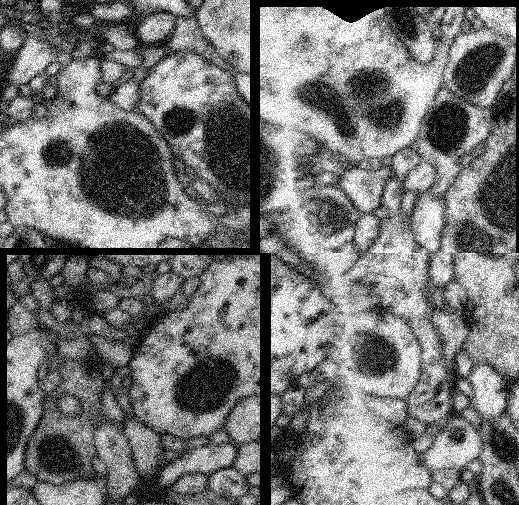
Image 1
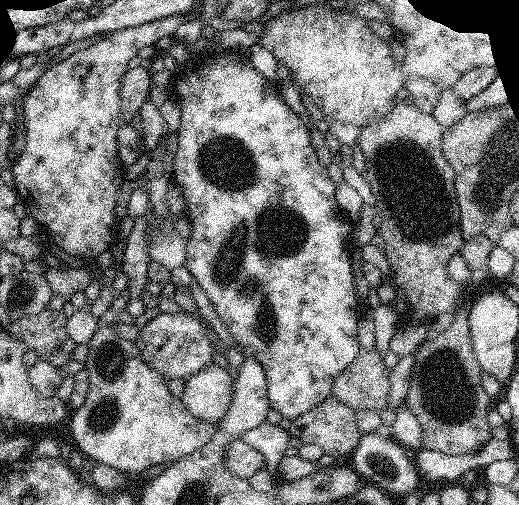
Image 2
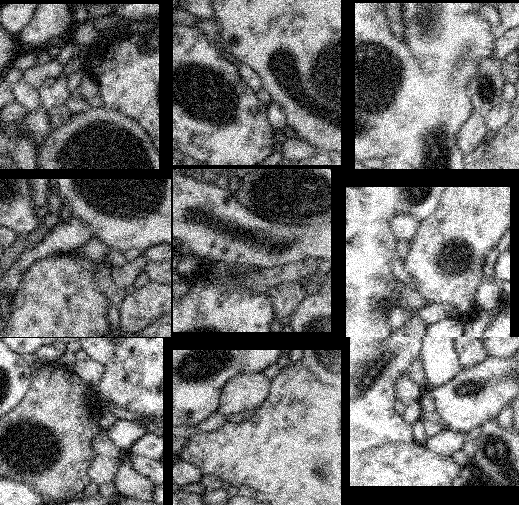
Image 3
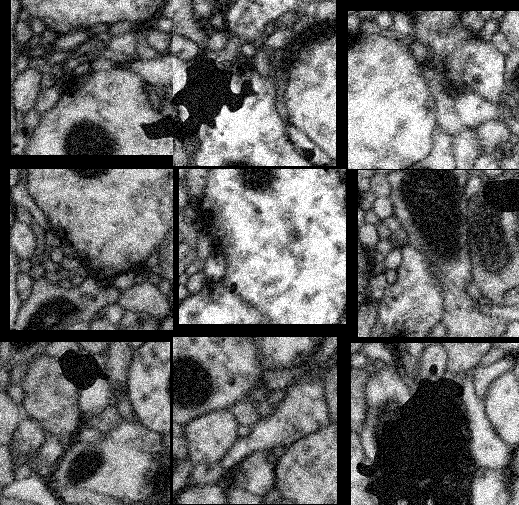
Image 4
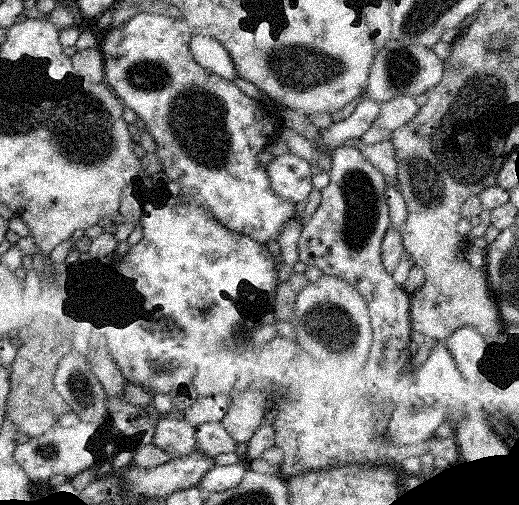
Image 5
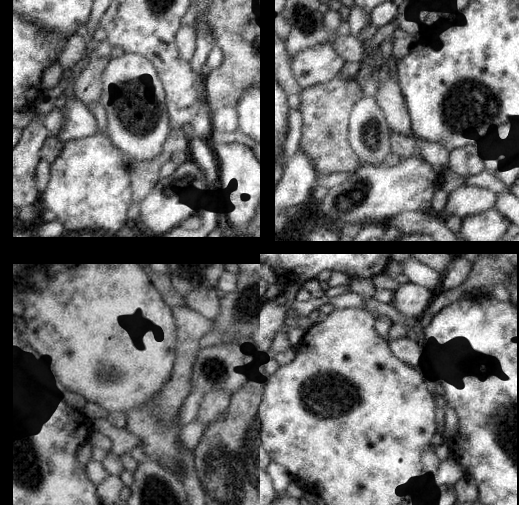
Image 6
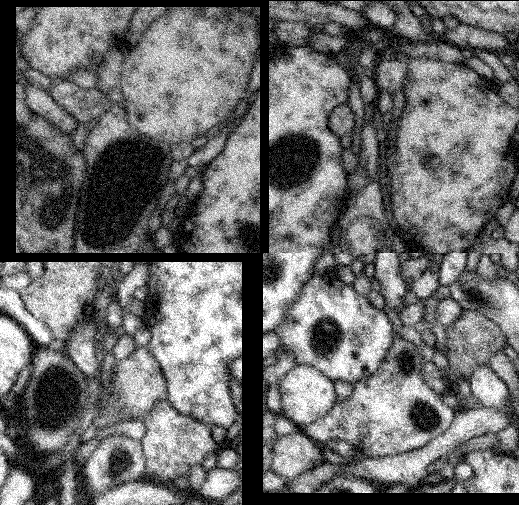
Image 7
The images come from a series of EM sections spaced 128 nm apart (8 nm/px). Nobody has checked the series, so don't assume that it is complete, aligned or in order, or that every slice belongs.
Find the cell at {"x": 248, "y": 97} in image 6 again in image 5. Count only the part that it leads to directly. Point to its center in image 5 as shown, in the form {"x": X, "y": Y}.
{"x": 468, "y": 347}

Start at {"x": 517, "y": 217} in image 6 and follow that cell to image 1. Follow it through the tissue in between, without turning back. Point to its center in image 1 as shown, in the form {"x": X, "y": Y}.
{"x": 228, "y": 483}

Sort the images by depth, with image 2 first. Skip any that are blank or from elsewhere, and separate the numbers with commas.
2, 7, 4, 6, 5, 1, 3

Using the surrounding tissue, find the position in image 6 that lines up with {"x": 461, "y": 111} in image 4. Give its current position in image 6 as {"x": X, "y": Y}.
{"x": 198, "y": 329}

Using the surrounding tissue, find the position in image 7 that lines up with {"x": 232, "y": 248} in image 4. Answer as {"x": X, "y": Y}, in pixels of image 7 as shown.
{"x": 308, "y": 236}

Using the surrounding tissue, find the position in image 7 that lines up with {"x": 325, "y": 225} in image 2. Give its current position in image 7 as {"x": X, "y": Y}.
{"x": 208, "y": 232}

